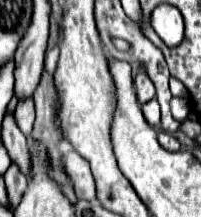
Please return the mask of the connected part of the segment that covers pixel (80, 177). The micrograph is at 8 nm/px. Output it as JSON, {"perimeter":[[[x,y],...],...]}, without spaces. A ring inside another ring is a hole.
{"perimeter":[[[68,151],[62,155],[62,163],[64,163],[64,171],[70,177],[72,185],[74,185],[74,193],[78,199],[94,199],[94,177],[90,173],[88,163],[74,151]]]}

